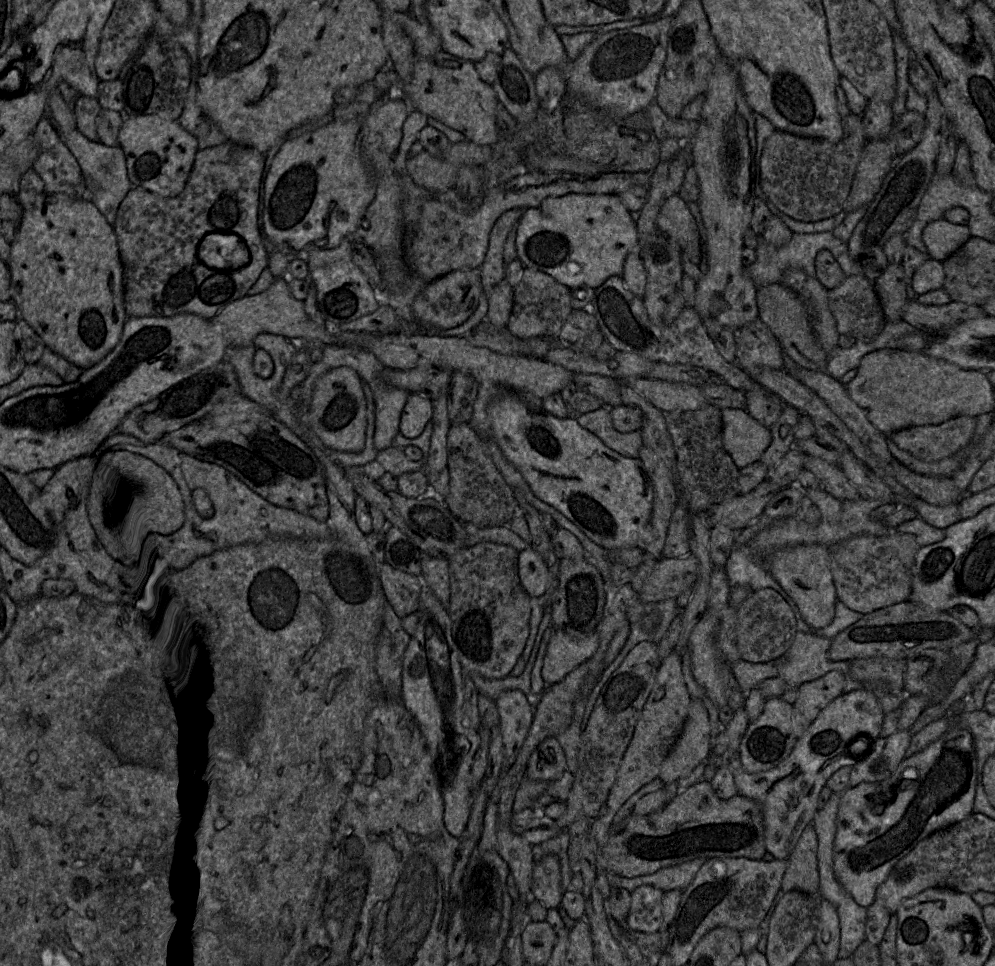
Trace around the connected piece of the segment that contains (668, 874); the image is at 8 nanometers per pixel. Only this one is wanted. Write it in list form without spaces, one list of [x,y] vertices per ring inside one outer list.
[[[697,858],[679,865],[662,868],[653,874],[631,878],[607,873],[607,878],[611,887],[622,887],[630,893],[642,885],[651,885],[661,889],[663,892],[672,889],[684,890],[692,882],[705,861]]]

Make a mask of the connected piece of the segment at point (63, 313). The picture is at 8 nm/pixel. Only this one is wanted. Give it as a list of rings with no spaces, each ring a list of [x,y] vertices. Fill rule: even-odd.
[[[68,194],[45,195],[42,205],[24,210],[16,236],[11,243],[7,265],[11,276],[11,301],[17,306],[19,317],[31,326],[47,348],[83,370],[102,361],[115,348],[129,318],[125,308],[124,268],[114,226],[109,224],[106,217],[92,201]]]

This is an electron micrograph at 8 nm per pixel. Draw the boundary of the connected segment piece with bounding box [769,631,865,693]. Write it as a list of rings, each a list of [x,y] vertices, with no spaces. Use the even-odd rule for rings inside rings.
[[[797,631],[791,646],[785,654],[774,661],[769,662],[774,663],[779,676],[785,680],[789,688],[798,689],[801,684],[820,678],[832,670],[842,672],[845,677],[843,693],[865,687],[864,684],[851,677],[849,673],[850,661],[832,661],[829,659],[828,653],[830,644],[831,639],[813,633]]]

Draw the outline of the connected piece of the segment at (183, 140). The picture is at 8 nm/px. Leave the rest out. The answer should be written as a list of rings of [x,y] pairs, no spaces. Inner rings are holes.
[[[158,114],[125,118],[119,132],[119,143],[126,155],[128,178],[132,187],[140,186],[163,198],[176,197],[183,191],[199,151],[197,138],[185,130],[179,121]]]

